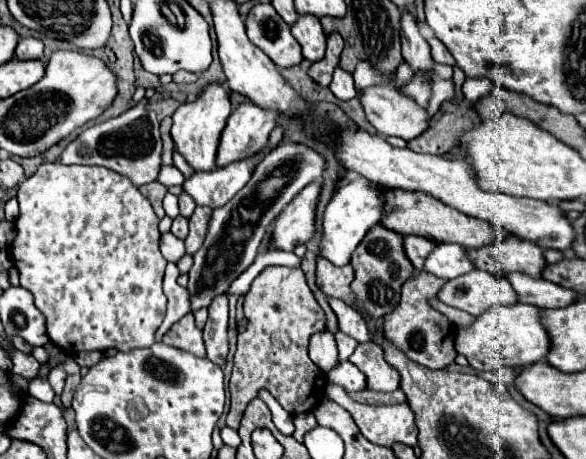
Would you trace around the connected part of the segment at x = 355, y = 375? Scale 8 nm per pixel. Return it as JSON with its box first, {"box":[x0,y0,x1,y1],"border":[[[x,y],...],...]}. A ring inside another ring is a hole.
{"box":[329,361,365,391],"border":[[[343,361],[329,373],[329,381],[341,385],[345,391],[363,391],[365,389],[365,375],[349,361]]]}

